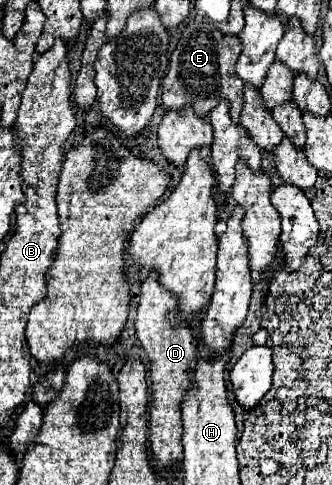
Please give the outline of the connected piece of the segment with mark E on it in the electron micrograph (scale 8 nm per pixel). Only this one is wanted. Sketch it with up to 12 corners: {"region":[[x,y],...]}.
{"region":[[190,21],[162,79],[164,111],[240,121],[238,37]]}

